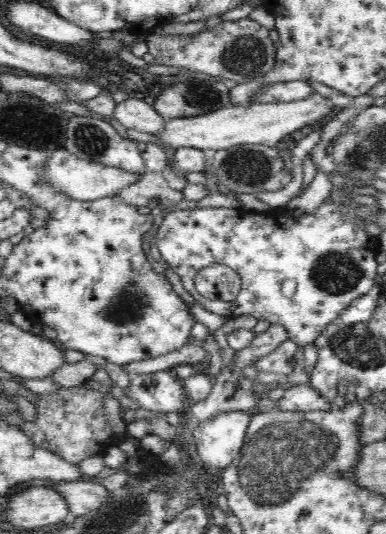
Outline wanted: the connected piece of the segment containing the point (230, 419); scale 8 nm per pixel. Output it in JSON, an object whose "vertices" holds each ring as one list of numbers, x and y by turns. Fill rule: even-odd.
{"vertices":[[231,411,200,424,193,433,198,463,208,464,209,472,222,472,233,464,244,446,250,420,251,413]]}

